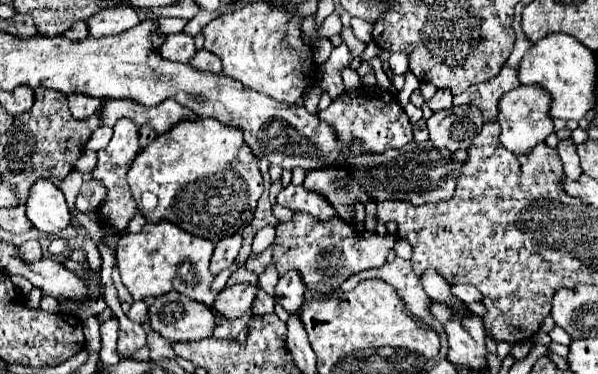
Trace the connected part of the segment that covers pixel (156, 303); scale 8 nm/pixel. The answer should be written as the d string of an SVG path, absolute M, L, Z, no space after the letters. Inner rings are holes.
M169 292L149 300L149 324L165 340L181 342L211 336L217 318L203 302Z

